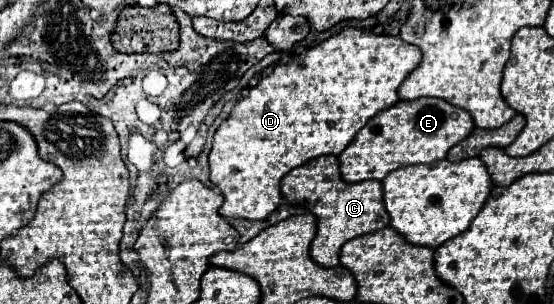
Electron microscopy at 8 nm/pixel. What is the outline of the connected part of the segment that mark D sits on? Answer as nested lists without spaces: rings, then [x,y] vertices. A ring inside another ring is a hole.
[[[352,26],[330,36],[322,44],[310,48],[302,62],[278,64],[264,76],[250,92],[232,108],[232,114],[218,126],[214,134],[214,144],[210,150],[210,180],[224,194],[224,204],[220,214],[224,218],[246,218],[264,220],[280,204],[280,180],[304,162],[334,154],[338,156],[358,134],[358,130],[378,112],[394,106],[398,98],[398,86],[404,78],[420,64],[422,52],[418,46],[404,42],[400,36],[372,34]]]

